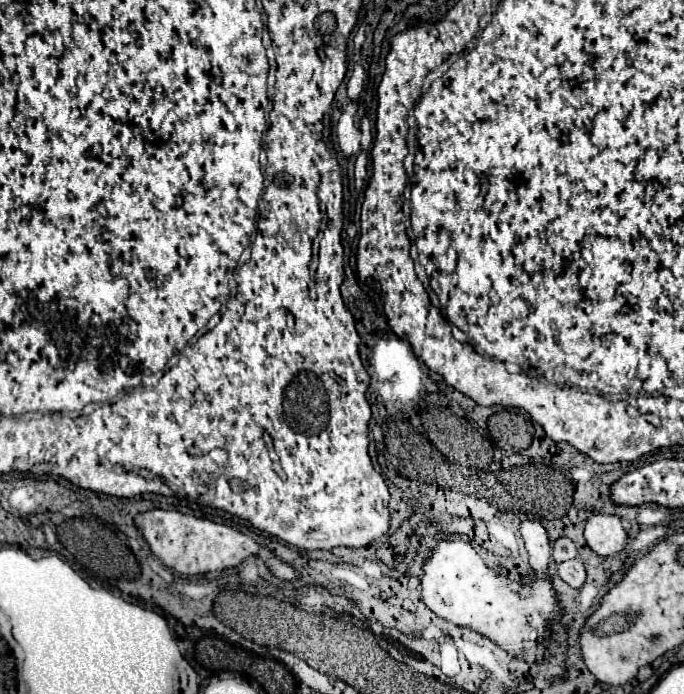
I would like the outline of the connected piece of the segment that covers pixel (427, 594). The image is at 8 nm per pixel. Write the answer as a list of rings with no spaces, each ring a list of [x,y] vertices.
[[[524,519],[520,523],[520,533],[528,552],[530,567],[536,573],[534,581],[518,585],[504,575],[486,571],[486,567],[482,567],[480,555],[472,545],[460,539],[440,539],[422,567],[422,599],[438,617],[444,617],[462,627],[472,627],[488,639],[496,641],[508,653],[516,657],[526,657],[528,661],[536,661],[544,655],[542,643],[546,639],[548,621],[552,621],[560,613],[558,599],[552,591],[550,581],[546,579],[551,556],[556,563],[574,559],[576,545],[568,537],[558,537],[551,550],[548,533],[544,525],[536,519]]]

